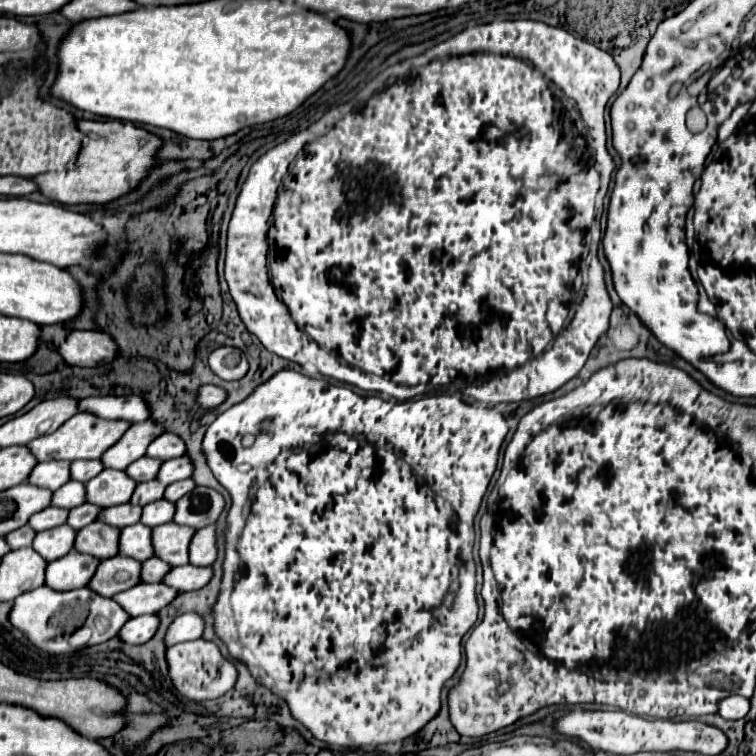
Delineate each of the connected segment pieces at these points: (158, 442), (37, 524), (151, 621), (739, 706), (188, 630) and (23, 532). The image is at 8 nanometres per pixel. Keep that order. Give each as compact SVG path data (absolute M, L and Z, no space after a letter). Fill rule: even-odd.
M162 434L160 438L156 438L148 450L146 450L146 456L152 456L152 458L160 458L160 460L170 460L170 458L178 458L178 456L184 456L184 440L176 434Z
M48 506L46 510L34 514L28 524L36 532L42 532L42 530L48 530L48 528L54 528L54 526L62 526L66 522L66 518L68 518L68 512L70 510L60 510L56 506Z
M158 614L138 616L124 624L124 628L118 632L118 638L122 638L126 644L144 644L156 634L158 626L160 626Z
M728 696L720 702L720 716L726 720L740 720L748 714L750 700L744 696Z
M188 612L178 616L168 632L166 632L166 646L174 646L180 642L188 642L188 640L198 640L204 634L204 618L198 612Z
M26 524L26 526L22 526L22 528L14 530L14 532L10 532L10 534L6 536L6 542L8 542L8 546L10 546L12 550L18 550L18 548L30 546L34 536L36 536L36 532Z

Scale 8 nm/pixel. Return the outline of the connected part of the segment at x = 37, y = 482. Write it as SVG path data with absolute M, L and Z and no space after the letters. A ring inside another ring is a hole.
M44 462L44 464L38 464L28 482L34 484L34 486L40 486L40 488L48 488L48 490L56 490L60 488L62 484L66 484L70 480L70 462Z

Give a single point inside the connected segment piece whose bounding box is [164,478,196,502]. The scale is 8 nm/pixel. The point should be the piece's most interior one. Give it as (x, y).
(175, 491)

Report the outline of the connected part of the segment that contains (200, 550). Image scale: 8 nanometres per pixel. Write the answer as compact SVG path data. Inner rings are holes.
M210 524L206 528L200 528L190 544L190 564L194 566L212 566L218 556L218 544L216 544L216 526Z

